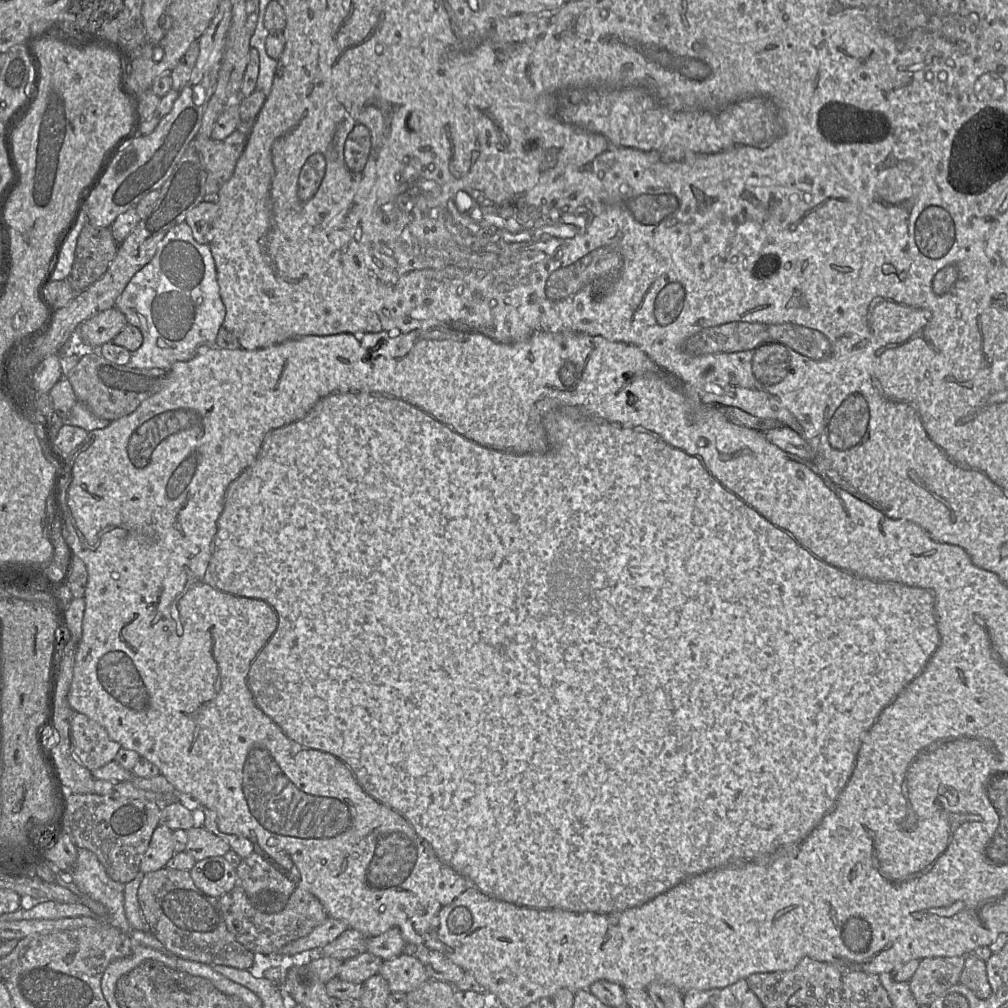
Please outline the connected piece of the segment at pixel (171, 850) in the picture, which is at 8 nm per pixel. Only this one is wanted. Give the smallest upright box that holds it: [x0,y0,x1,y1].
[140,824,175,874]

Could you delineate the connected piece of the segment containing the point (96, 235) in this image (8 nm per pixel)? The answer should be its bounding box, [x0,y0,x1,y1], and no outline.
[69,222,119,291]

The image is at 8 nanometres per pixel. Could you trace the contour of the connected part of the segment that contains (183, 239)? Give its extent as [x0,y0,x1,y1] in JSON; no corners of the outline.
[116,221,226,370]

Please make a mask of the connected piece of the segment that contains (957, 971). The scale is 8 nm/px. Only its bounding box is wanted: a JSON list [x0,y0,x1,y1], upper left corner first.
[909,956,965,1005]

